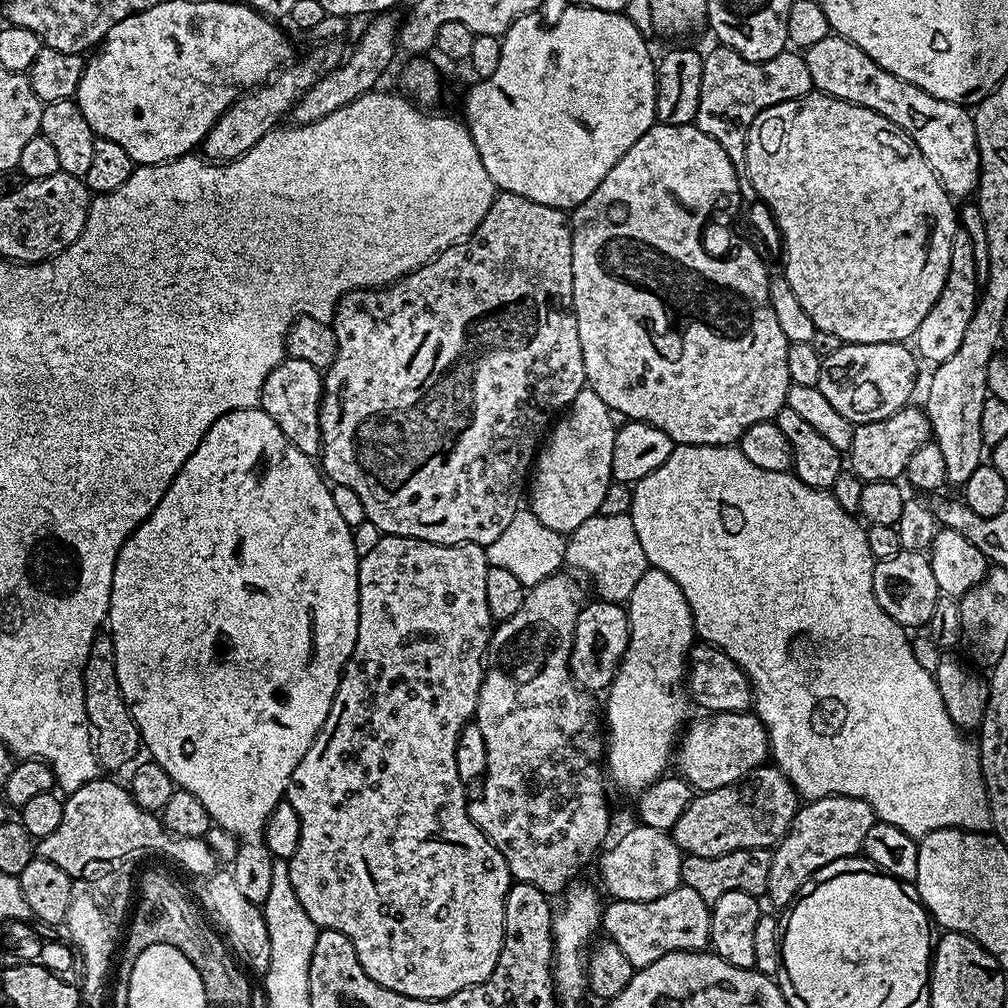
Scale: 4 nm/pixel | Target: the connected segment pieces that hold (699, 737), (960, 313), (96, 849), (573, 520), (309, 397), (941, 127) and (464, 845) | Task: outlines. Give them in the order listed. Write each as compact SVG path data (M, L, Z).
M751 711L713 712L701 717L701 720L693 719L683 729L674 752L675 767L676 764L680 767L677 768L679 775L697 793L730 786L733 780L752 775L755 768L761 767L769 759L768 732L760 717Z
M957 227L950 246L950 270L946 274L946 286L942 286L938 302L930 306L914 337L914 352L921 361L929 360L929 365L935 366L946 362L946 358L950 358L950 354L958 350L958 345L966 334L966 326L970 318L974 318L979 289L974 274L974 250L970 243L970 234L966 234L964 228Z
M103 778L86 782L86 786L67 793L62 823L34 844L34 852L39 859L54 862L54 866L66 870L66 874L73 878L83 877L91 864L120 862L131 852L140 852L143 848L177 860L186 871L193 872L199 878L211 876L218 868L216 855L214 850L210 850L207 839L176 836L157 813L147 812L138 806L123 783L115 784Z
M585 386L578 398L574 398L563 415L551 425L530 476L530 510L538 522L550 526L550 530L571 534L586 518L605 507L608 487L614 484L611 462L618 424L612 419L612 409L594 394L592 388Z
M285 358L266 378L262 384L260 408L274 422L278 422L278 430L286 434L286 438L302 454L319 457L322 446L322 426L320 425L320 403L324 397L324 377L321 369L310 366L310 362Z
M835 34L803 49L802 55L810 70L815 91L839 100L848 100L852 104L861 104L882 114L882 118L890 118L890 122L898 125L912 139L914 146L918 146L922 158L926 158L949 196L968 198L971 192L973 195L979 189L980 155L976 122L973 113L965 105L939 100L902 78L894 78L894 74L882 70L878 62L858 50L858 46Z
M381 535L378 546L360 557L358 566L358 638L354 650L340 675L338 690L330 706L330 714L322 730L314 738L306 758L298 762L288 783L286 802L298 810L300 838L298 850L287 861L290 886L302 902L302 910L310 914L317 929L329 928L346 938L356 951L358 962L378 986L394 990L403 996L419 1000L445 1000L458 990L486 982L498 966L504 948L506 898L514 881L508 873L506 858L482 834L468 816L469 797L464 797L466 782L458 774L454 750L458 750L458 734L476 715L478 694L484 677L488 644L492 640L494 621L486 604L486 574L488 559L478 544L431 544L409 536Z

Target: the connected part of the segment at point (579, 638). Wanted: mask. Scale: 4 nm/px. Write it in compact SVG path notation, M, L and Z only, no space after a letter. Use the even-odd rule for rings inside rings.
M592 598L581 607L574 626L572 657L568 668L572 671L572 680L589 694L603 693L612 685L616 672L630 642L630 622L623 603Z

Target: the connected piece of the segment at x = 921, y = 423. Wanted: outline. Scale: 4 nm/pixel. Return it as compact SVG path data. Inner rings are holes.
M905 406L890 418L882 418L878 422L866 422L853 427L852 441L847 455L852 456L850 471L865 482L870 480L899 481L904 474L906 462L910 462L910 454L917 452L922 445L929 443L932 427L927 414L919 407Z

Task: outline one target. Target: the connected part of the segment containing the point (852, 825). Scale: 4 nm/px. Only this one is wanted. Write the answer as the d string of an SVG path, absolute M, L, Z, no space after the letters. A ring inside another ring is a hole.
M827 796L801 803L794 822L788 827L788 833L771 849L767 899L772 899L774 907L787 909L799 896L805 882L818 870L822 870L822 866L838 858L861 855L862 838L866 838L870 826L876 821L872 807L858 798Z

